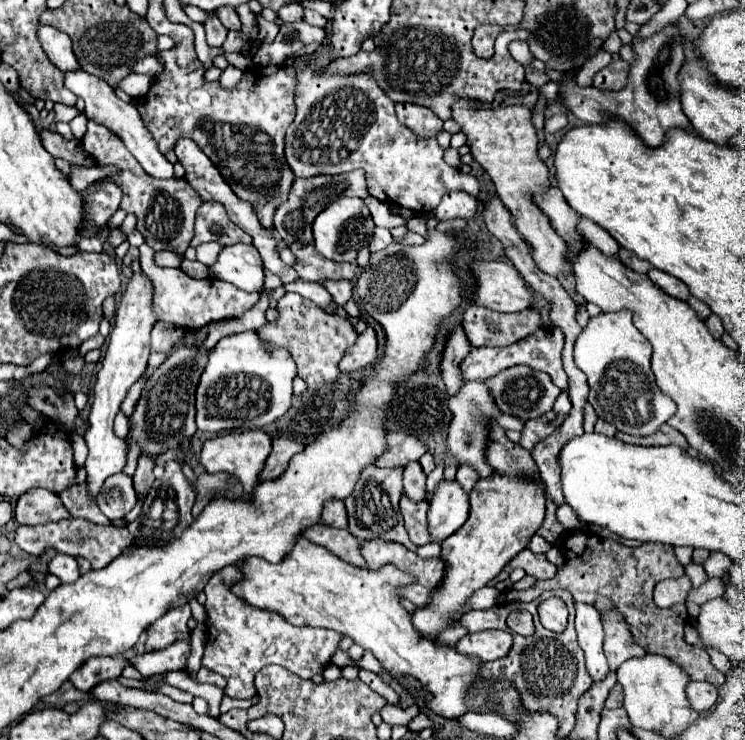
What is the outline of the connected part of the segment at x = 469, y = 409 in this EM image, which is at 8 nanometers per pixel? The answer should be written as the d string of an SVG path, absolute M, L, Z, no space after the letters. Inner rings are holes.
M466 381L456 395L448 397L448 407L452 411L452 421L448 425L446 449L454 455L458 465L472 467L480 479L494 477L496 469L486 461L486 451L488 451L490 427L492 427L492 423L496 423L496 419L502 415L502 411L496 405L494 395L488 389L486 381Z

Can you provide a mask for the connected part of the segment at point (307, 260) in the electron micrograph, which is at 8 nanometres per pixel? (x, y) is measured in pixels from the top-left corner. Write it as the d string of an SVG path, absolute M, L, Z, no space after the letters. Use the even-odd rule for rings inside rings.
M292 243L290 245L296 263L294 269L300 281L326 281L326 279L356 279L358 265L356 263L336 263L324 259L314 247L314 243Z

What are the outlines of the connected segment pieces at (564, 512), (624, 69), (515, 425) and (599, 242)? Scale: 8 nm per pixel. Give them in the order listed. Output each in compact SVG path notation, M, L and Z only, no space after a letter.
M563 504L557 508L556 517L566 530L582 525L574 510L567 504Z
M618 59L618 61L612 61L608 67L604 67L600 73L596 73L592 85L600 89L618 91L628 83L628 73L630 73L630 65Z
M502 415L502 417L498 419L498 425L500 425L502 429L516 429L516 431L522 431L524 421L520 421L520 419L512 417L512 415Z
M580 219L578 221L578 231L590 241L590 243L594 243L596 247L600 247L600 251L604 251L604 255L616 255L618 253L618 249L620 249L620 245L600 227L600 225L596 225L596 223L592 223L590 219Z

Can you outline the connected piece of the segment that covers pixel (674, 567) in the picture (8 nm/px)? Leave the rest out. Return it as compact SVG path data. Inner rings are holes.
M570 533L564 539L566 545L566 569L558 571L558 575L550 581L538 581L528 591L514 591L510 589L504 593L504 601L532 601L546 589L566 589L572 593L576 601L584 601L594 605L598 595L606 595L618 607L618 611L628 621L636 643L640 643L648 653L658 653L668 659L674 659L692 681L708 681L720 687L726 681L726 675L718 671L708 653L700 647L692 647L684 639L684 625L686 625L686 605L674 605L668 609L660 609L654 599L652 591L658 581L680 577L684 575L684 565L676 559L674 549L666 545L646 543L640 547L626 547L610 539L598 539L596 535L588 533Z

